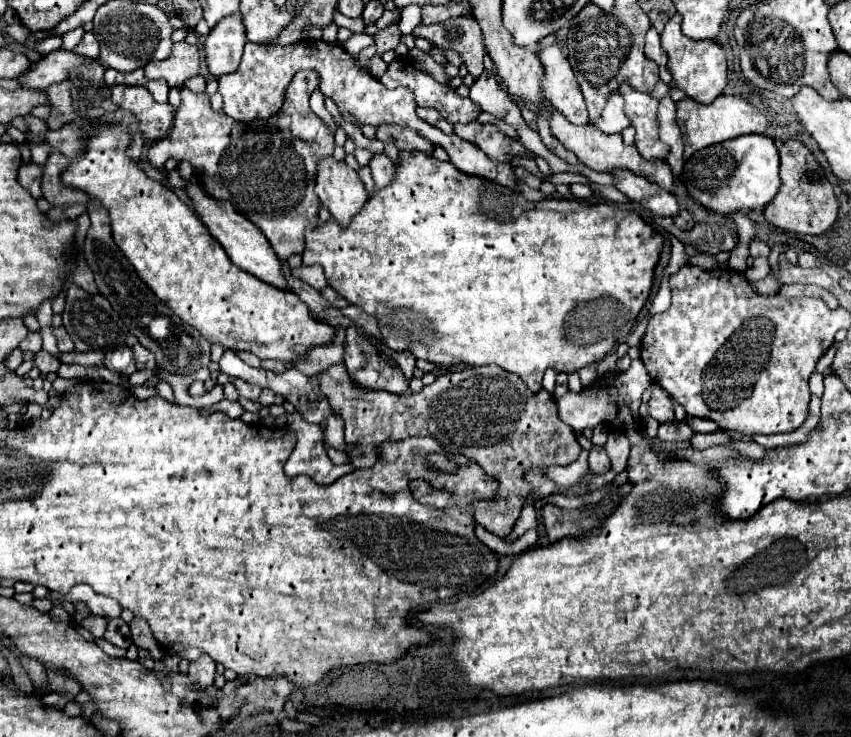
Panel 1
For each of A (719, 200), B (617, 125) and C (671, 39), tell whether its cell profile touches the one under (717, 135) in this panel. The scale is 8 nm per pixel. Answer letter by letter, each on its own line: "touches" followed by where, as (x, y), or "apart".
A: touches (726, 140)
B: apart
C: touches (703, 103)

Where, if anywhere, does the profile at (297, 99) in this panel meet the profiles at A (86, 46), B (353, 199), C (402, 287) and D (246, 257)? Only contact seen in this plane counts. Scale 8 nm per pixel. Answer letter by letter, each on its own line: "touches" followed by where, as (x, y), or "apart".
A: apart
B: touches (315, 178)
C: touches (304, 237)
D: touches (242, 214)

